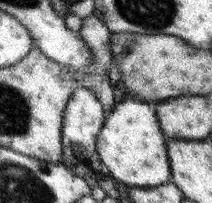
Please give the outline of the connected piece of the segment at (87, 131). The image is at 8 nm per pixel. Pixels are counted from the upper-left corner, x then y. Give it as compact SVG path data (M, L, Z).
M80 87L76 89L74 96L67 103L66 114L63 116L62 141L64 146L63 166L72 169L76 176L101 179L109 176L107 167L100 161L97 153L96 143L98 134L103 128L107 119L103 103L96 97L96 94L88 89Z

